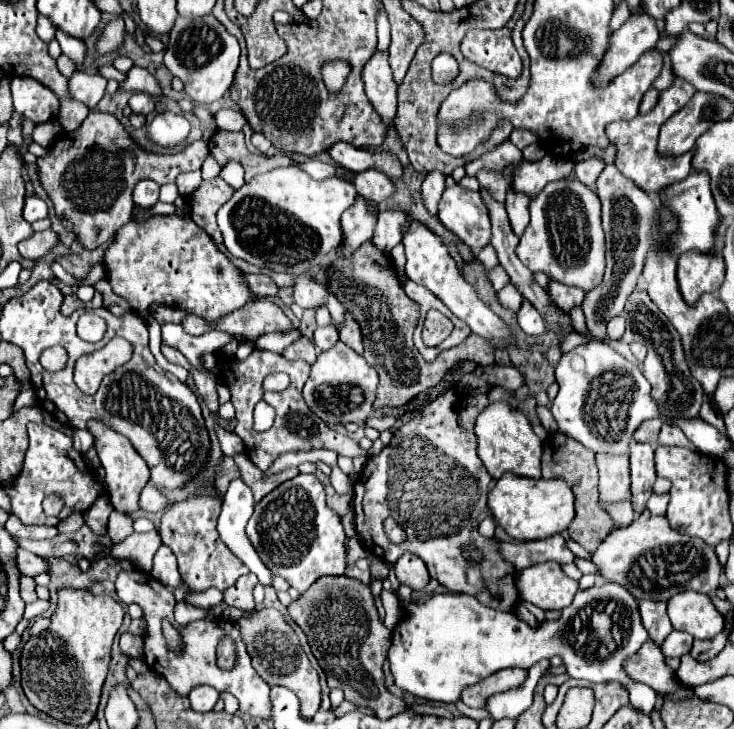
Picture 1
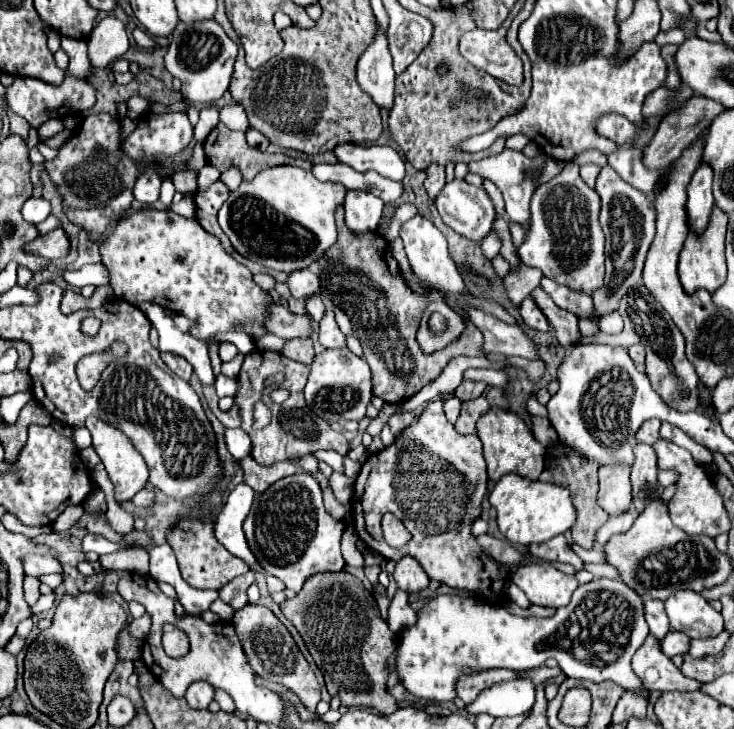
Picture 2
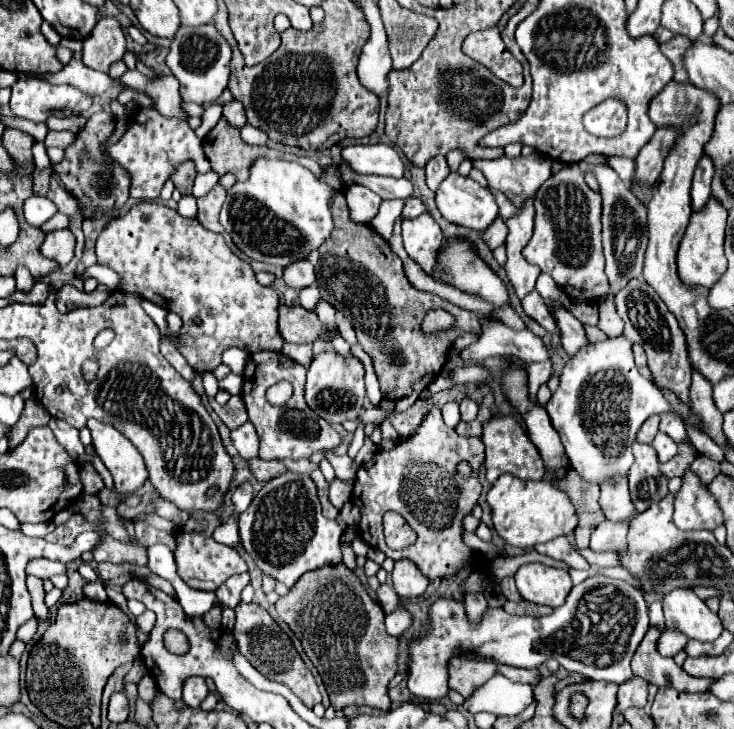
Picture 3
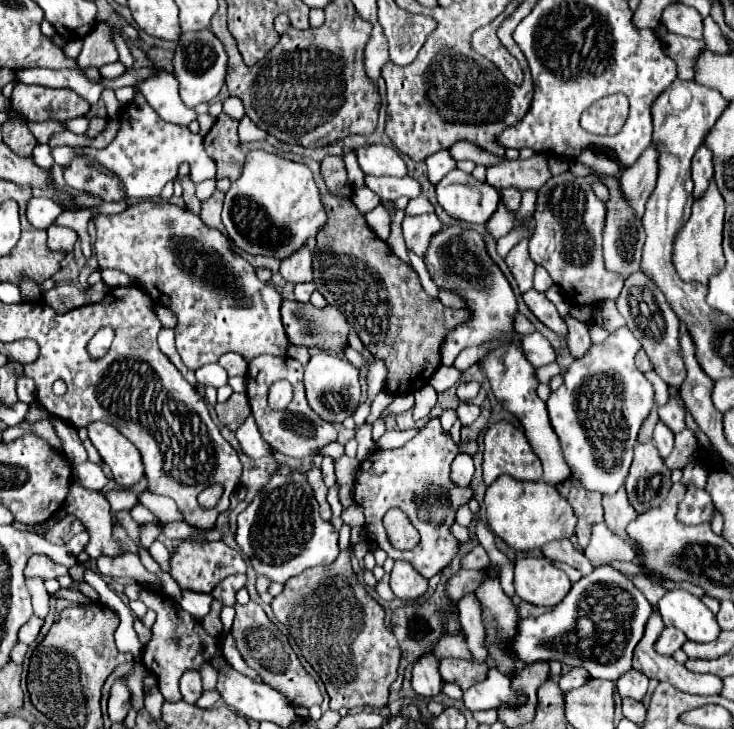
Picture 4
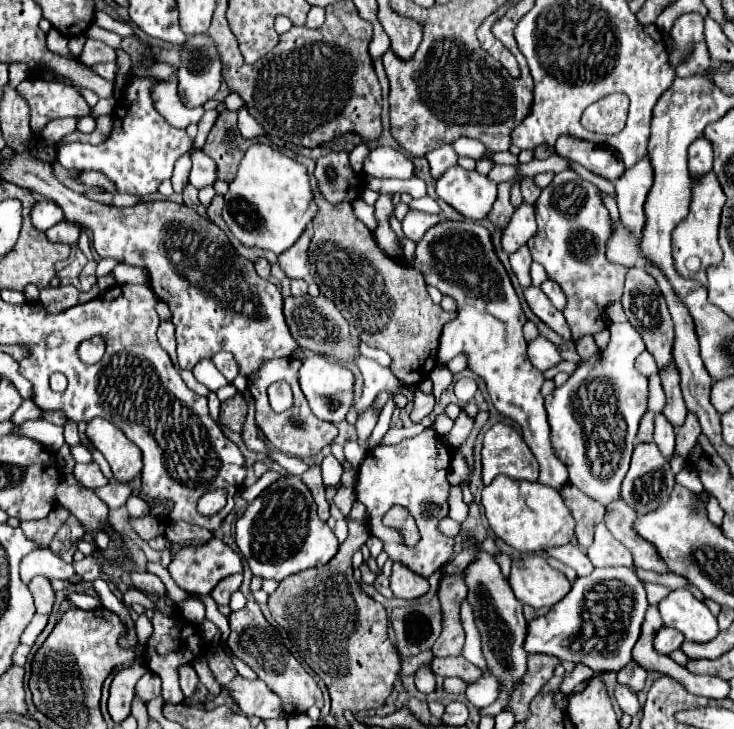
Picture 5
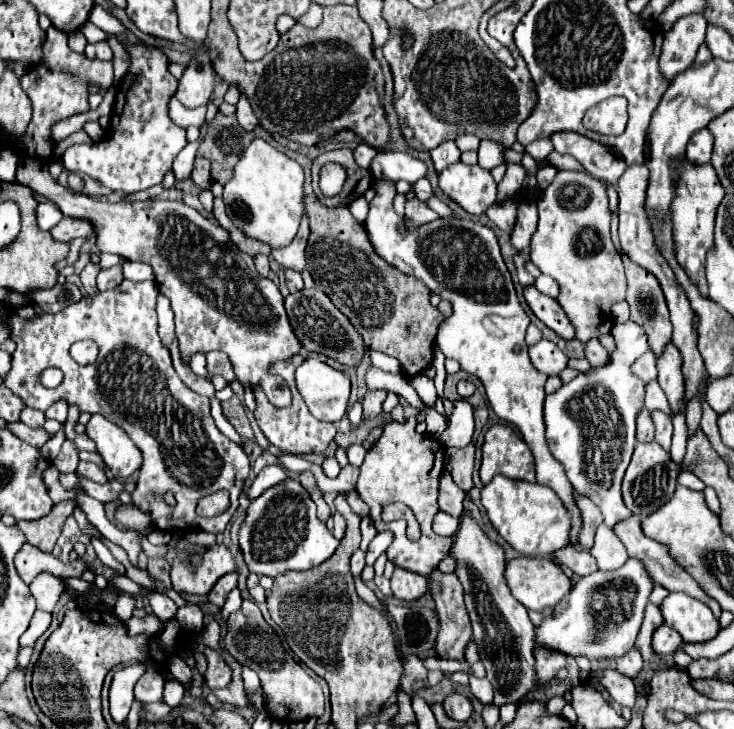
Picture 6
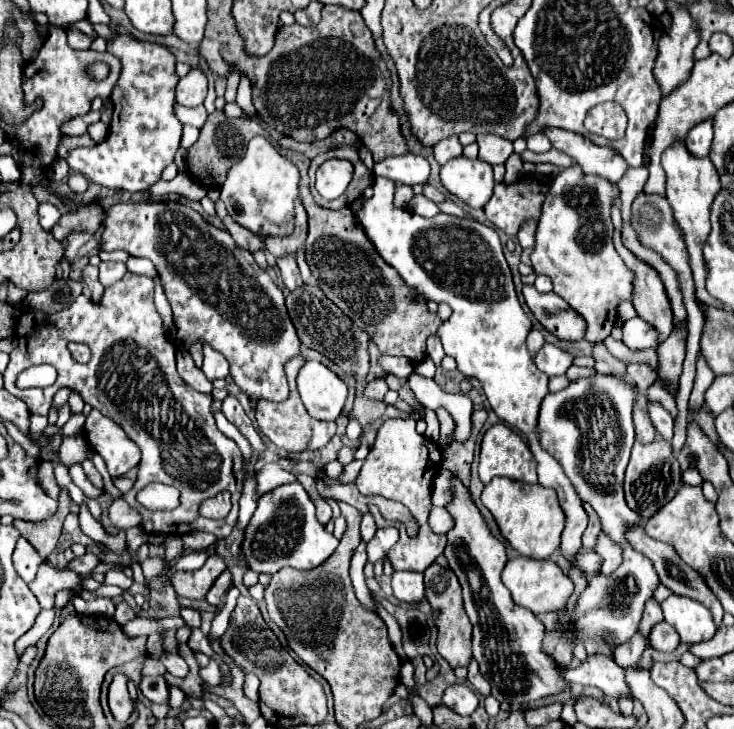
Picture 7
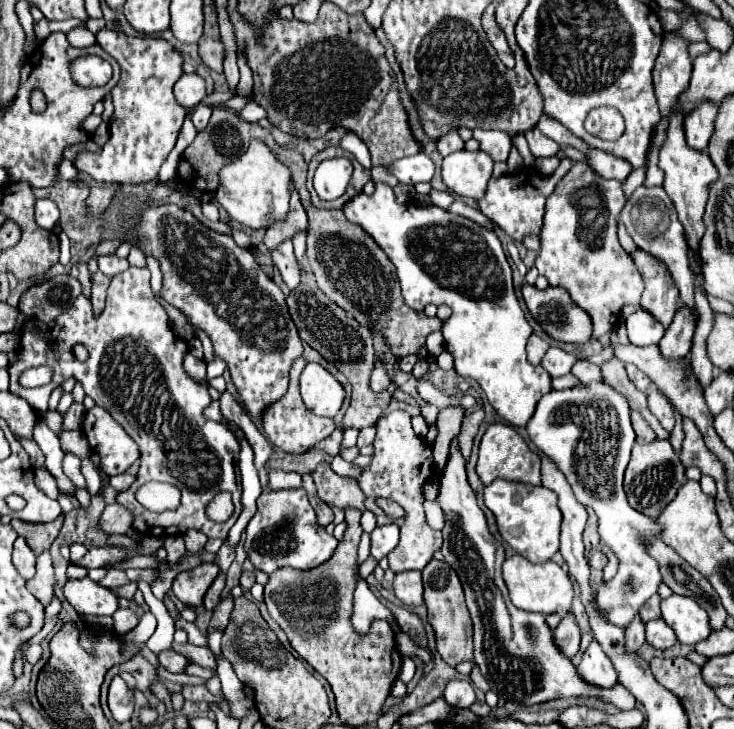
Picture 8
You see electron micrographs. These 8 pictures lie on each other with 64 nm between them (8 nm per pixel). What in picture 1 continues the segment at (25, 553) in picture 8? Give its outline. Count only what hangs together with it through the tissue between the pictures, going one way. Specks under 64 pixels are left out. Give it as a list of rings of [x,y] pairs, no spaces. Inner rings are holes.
[[[20,548],[20,552],[18,552],[18,568],[20,568],[20,572],[24,576],[38,576],[42,572],[48,572],[50,564],[48,564],[46,558]]]

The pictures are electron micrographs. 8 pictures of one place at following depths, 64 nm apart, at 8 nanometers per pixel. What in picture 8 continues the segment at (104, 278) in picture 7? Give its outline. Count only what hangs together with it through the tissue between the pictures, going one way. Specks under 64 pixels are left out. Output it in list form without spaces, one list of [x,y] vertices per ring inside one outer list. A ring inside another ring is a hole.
[[[107,255],[98,257],[98,269],[100,272],[104,272],[106,276],[116,276],[124,270],[128,270],[128,260],[126,258],[118,258],[118,256]]]

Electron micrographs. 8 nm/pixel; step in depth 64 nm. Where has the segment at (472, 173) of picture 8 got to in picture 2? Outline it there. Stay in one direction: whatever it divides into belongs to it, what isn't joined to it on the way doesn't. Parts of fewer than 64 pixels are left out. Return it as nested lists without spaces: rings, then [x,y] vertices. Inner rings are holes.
[[[454,178],[434,200],[442,220],[462,236],[480,242],[496,220],[496,210],[484,188]]]

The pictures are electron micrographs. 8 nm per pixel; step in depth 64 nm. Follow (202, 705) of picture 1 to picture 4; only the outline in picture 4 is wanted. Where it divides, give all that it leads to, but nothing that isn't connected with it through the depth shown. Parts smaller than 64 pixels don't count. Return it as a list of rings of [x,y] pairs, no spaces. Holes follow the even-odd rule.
[[[186,670],[180,678],[180,692],[184,696],[184,702],[196,704],[196,700],[202,694],[202,680],[196,670]]]

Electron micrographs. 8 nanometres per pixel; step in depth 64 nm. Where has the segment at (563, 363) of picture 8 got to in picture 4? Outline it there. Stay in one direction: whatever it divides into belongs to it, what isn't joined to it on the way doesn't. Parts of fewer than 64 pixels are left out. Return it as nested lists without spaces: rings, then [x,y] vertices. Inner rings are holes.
[[[534,332],[530,336],[522,336],[522,348],[524,348],[526,360],[530,360],[530,364],[534,368],[552,364],[556,360],[556,352],[554,352],[552,344],[540,332]]]

